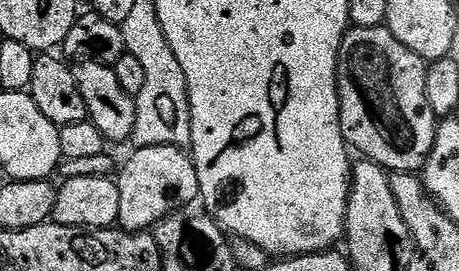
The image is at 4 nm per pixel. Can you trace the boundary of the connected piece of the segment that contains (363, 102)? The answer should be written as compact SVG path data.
M353 26L345 34L345 39L339 48L339 60L337 61L337 95L341 105L341 131L345 137L345 145L361 153L362 159L379 164L383 169L390 172L417 172L424 166L427 156L431 152L431 144L435 144L435 132L437 131L438 119L435 112L431 112L431 104L427 104L427 76L425 75L426 61L411 48L399 44L395 36L390 32L388 26L376 26L375 28L359 28Z

